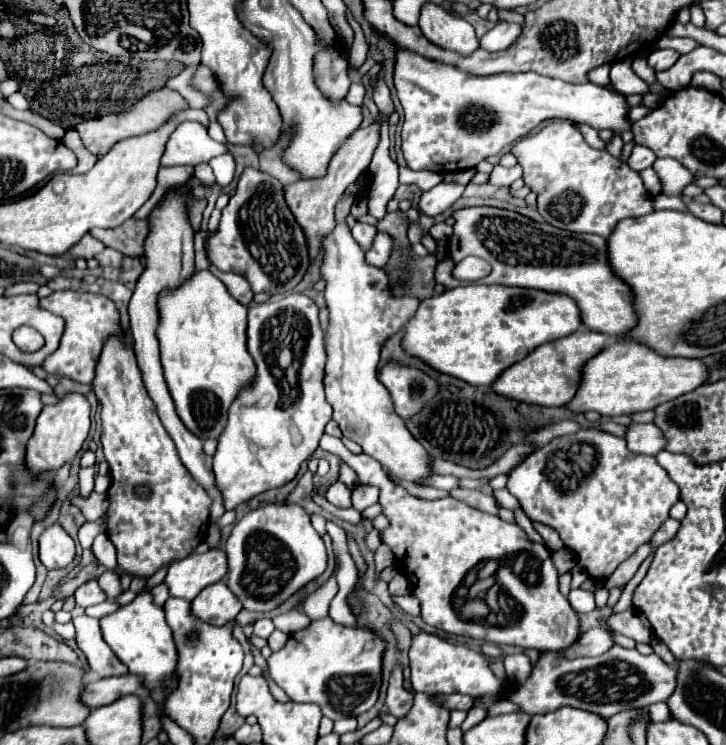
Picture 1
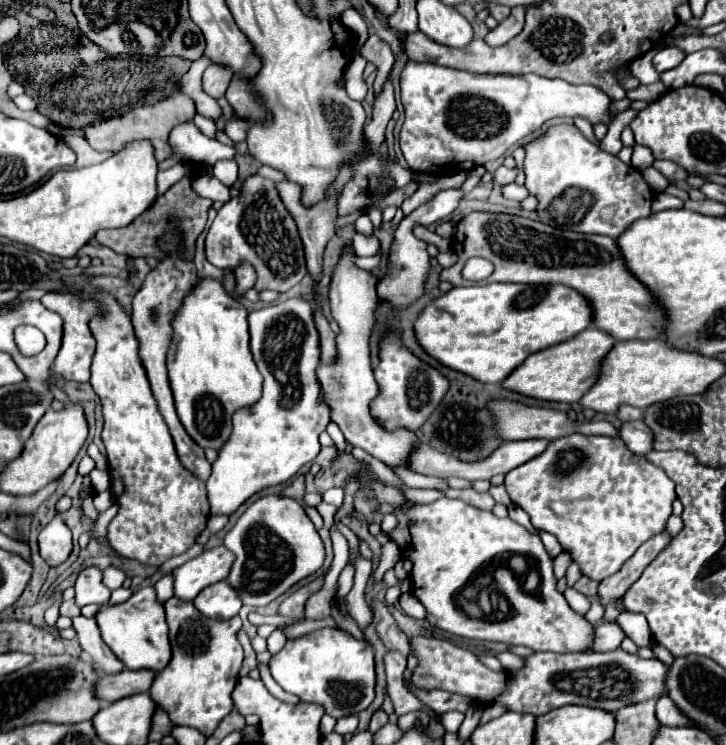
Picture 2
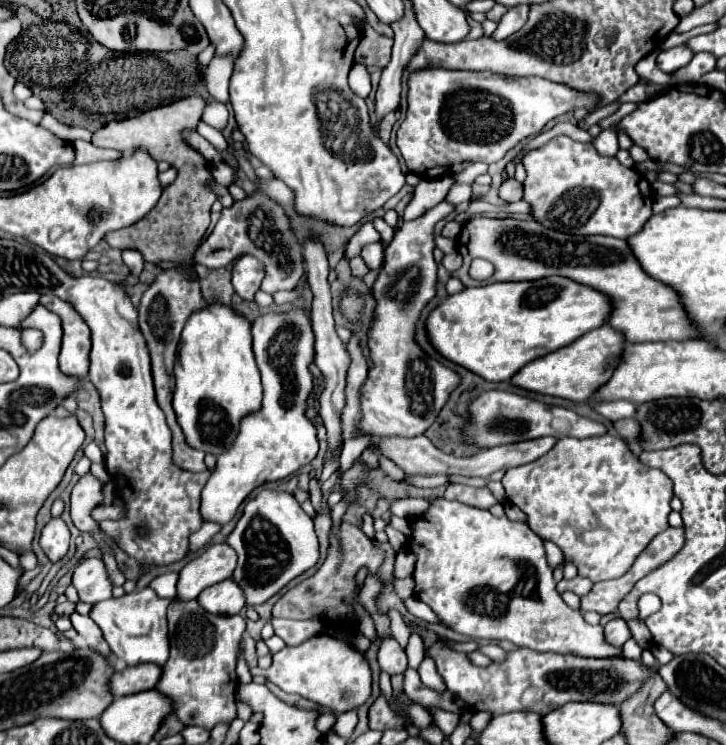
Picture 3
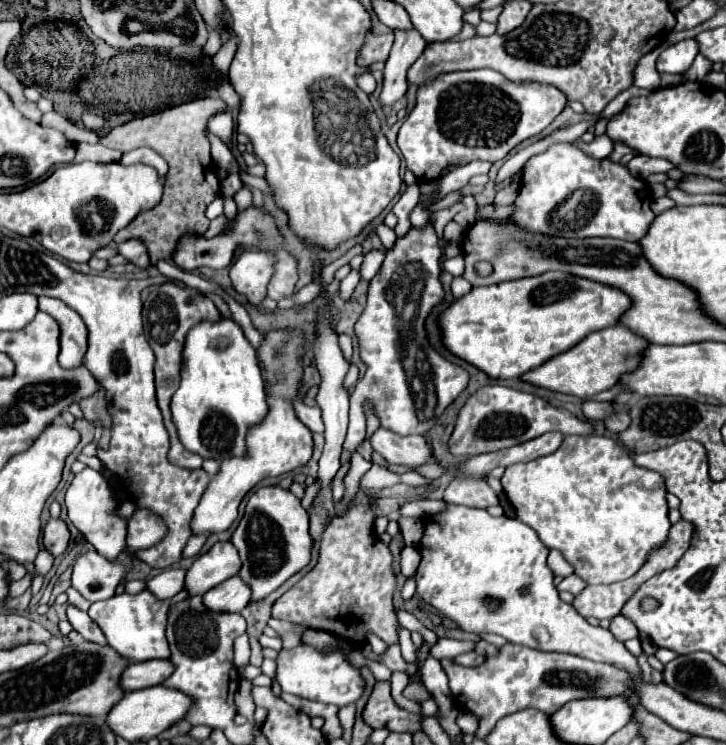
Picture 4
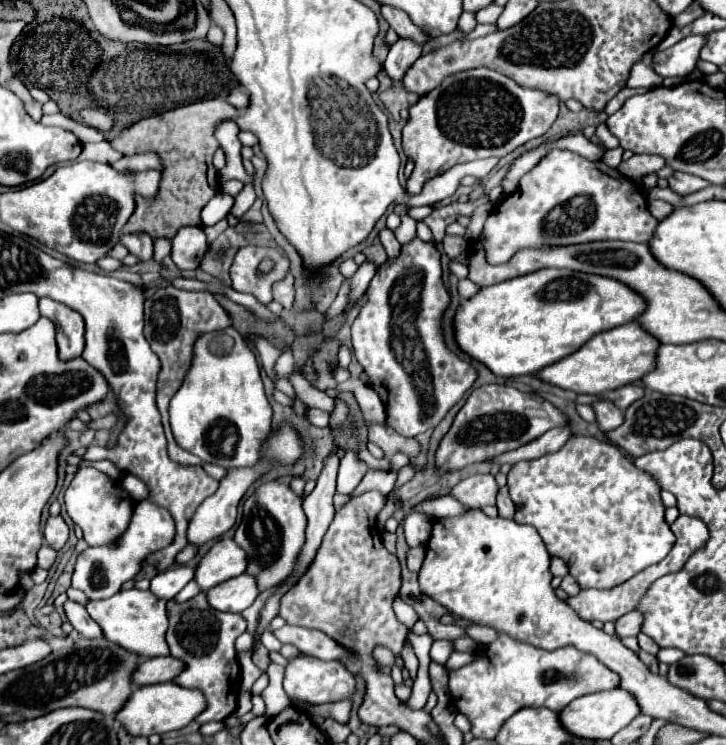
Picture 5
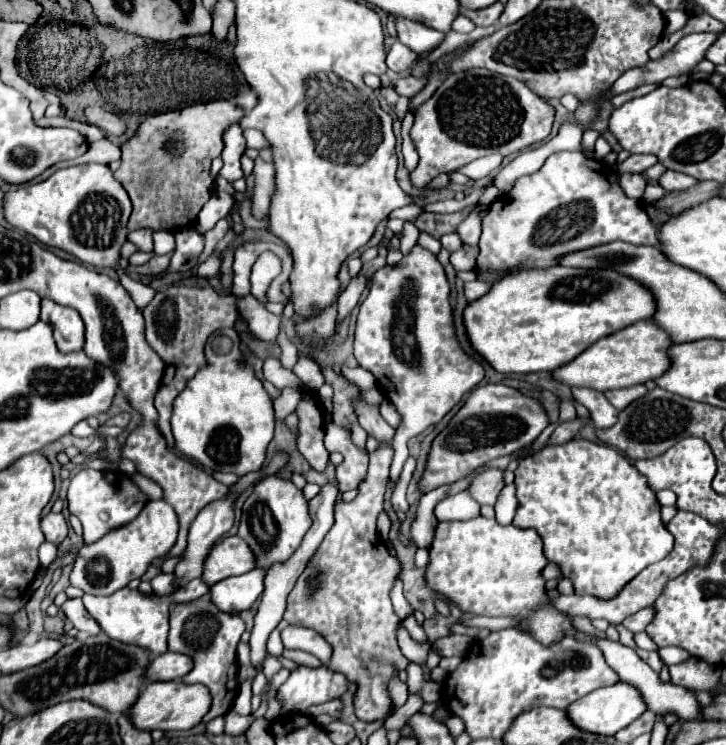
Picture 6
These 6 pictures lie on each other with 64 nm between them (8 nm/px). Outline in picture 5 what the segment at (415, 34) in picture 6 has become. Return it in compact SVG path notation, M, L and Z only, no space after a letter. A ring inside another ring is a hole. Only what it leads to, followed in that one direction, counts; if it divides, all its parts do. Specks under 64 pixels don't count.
M380 6L380 12L382 12L382 18L390 24L390 28L398 32L398 36L412 38L418 44L424 44L426 40L430 40L418 26L412 24L412 20L408 18L408 14L404 14L404 10L396 10L392 6Z

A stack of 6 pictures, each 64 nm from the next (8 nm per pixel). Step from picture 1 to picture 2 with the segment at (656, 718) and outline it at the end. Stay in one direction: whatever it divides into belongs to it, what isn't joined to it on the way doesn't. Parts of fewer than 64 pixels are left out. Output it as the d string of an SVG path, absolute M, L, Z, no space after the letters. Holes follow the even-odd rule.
M662 696L660 702L656 704L656 718L664 726L692 726L692 722L688 722L688 718L680 714L680 710L668 696Z

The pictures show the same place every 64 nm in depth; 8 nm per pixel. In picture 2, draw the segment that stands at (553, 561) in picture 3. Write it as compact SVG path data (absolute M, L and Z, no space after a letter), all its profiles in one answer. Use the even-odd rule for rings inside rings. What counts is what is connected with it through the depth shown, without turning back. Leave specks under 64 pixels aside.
M538 532L538 534L540 534L540 540L544 542L544 546L546 546L546 550L548 550L548 554L550 554L552 558L562 552L562 546L560 546L560 542L558 542L554 536L550 536L550 534L546 534L546 532Z

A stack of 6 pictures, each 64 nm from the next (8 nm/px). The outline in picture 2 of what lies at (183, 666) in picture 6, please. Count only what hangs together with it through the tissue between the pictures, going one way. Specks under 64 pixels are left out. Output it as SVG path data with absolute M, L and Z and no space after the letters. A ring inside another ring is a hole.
M124 670L120 674L102 676L96 682L96 696L104 702L116 702L132 694L148 692L152 680L154 680L154 674L150 670L138 670L138 672Z

